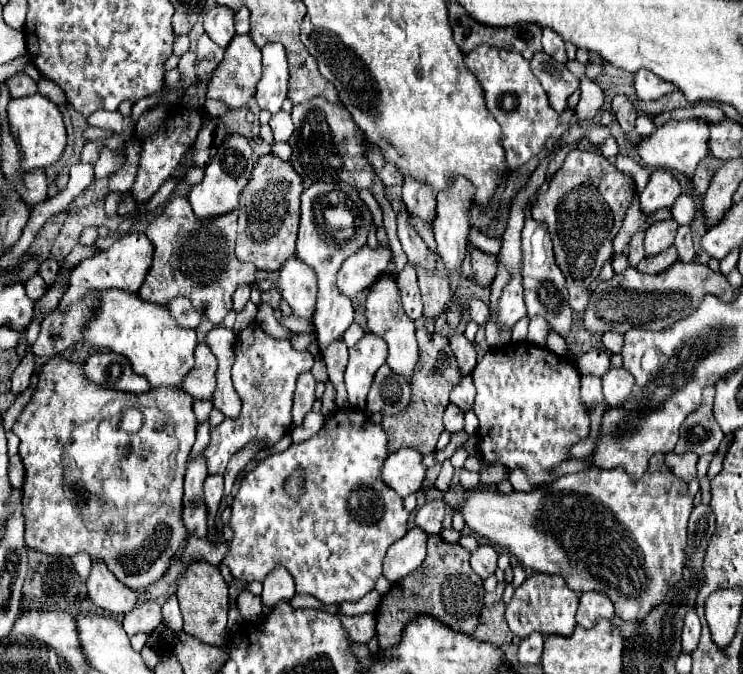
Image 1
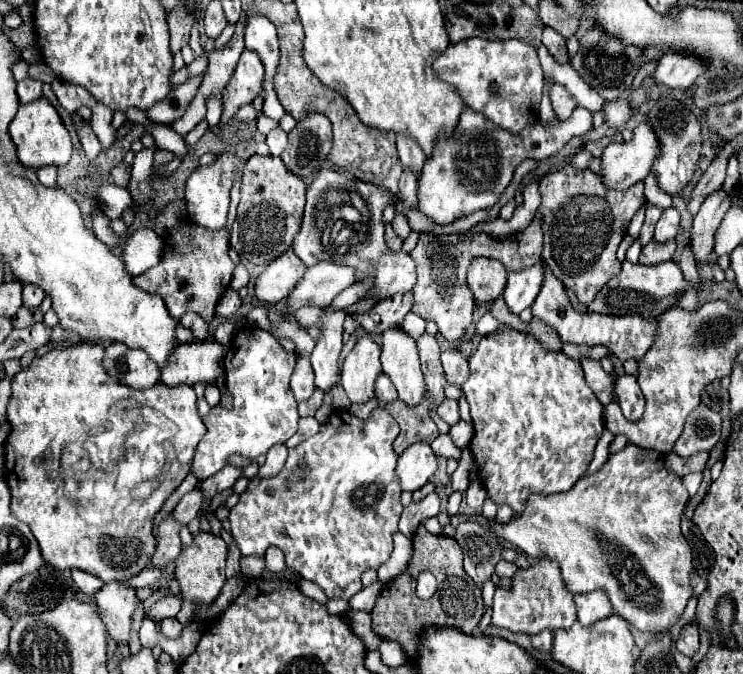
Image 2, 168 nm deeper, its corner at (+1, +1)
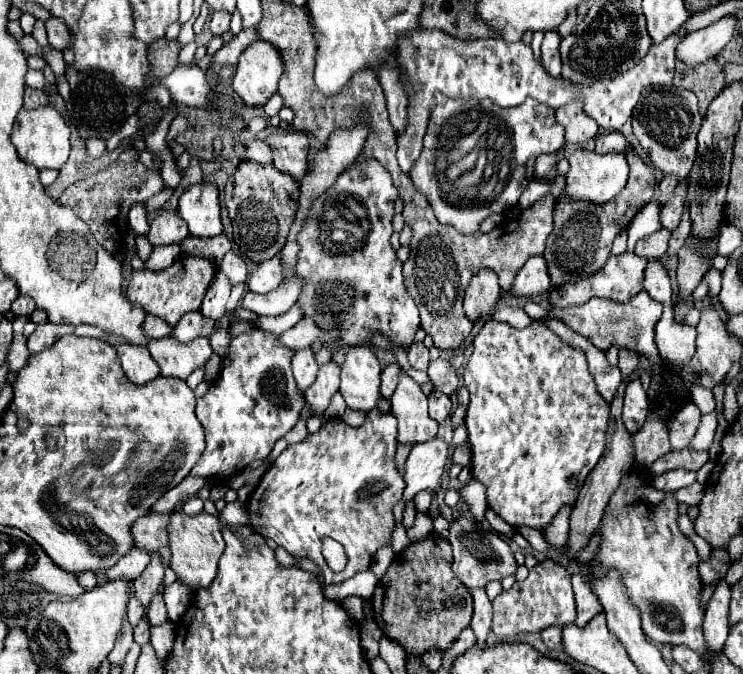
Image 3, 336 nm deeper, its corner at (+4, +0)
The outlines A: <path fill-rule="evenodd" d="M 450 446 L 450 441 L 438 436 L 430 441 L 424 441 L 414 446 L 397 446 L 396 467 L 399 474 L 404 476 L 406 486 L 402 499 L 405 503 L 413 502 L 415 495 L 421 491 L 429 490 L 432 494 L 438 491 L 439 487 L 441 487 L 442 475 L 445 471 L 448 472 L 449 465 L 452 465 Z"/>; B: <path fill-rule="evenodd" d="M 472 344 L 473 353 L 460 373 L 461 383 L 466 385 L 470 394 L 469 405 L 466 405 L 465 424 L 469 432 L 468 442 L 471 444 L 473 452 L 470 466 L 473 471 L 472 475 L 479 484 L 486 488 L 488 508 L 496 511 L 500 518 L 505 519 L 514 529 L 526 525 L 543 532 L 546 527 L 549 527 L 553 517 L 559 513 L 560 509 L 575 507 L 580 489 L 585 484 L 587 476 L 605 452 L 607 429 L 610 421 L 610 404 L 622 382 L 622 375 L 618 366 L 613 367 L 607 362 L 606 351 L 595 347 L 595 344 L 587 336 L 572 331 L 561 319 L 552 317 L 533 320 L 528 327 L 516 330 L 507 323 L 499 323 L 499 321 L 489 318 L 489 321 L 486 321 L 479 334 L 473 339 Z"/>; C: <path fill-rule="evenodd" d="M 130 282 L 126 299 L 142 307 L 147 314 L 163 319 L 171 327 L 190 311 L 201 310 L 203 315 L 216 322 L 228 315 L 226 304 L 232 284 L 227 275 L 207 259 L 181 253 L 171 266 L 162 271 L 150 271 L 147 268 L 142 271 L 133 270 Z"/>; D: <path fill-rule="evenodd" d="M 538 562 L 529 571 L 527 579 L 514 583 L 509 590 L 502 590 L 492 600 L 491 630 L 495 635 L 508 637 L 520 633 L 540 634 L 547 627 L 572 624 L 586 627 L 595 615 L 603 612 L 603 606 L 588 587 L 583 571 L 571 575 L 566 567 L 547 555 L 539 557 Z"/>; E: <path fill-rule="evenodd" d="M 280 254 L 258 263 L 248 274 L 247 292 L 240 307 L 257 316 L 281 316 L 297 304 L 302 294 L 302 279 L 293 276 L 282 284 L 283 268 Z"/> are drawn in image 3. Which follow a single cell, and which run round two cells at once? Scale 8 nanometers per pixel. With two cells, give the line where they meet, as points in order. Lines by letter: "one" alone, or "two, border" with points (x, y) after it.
A: two, border (412, 446), (404, 462), (404, 475)
B: two, border (542, 319), (569, 345), (582, 351), (600, 396), (609, 404)
C: two, border (217, 269), (213, 275), (213, 280), (202, 298), (200, 309)
D: two, border (572, 575), (570, 583), (575, 604), (574, 623)
E: two, border (281, 285), (263, 293), (247, 290)

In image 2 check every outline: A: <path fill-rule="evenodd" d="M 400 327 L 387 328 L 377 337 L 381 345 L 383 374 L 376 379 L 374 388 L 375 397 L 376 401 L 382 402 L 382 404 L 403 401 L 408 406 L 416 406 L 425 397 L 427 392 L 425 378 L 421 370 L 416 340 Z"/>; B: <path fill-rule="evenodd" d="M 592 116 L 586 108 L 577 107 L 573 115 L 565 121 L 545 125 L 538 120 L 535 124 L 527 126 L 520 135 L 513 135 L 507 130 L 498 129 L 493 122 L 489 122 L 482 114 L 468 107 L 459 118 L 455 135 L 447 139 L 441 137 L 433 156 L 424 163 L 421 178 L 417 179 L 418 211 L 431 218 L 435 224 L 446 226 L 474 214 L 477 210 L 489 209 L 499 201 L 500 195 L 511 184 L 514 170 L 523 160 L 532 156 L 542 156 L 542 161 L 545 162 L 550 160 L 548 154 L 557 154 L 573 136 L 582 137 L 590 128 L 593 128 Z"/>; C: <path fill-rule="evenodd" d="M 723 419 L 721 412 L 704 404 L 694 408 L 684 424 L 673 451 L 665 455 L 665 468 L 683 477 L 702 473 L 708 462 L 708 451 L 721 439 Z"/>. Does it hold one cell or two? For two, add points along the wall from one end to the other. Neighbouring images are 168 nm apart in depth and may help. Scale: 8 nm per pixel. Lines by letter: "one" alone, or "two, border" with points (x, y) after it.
A: two, border (383, 372), (393, 384), (399, 400)
B: one
C: two, border (672, 451), (683, 457), (699, 451), (705, 450), (707, 452)

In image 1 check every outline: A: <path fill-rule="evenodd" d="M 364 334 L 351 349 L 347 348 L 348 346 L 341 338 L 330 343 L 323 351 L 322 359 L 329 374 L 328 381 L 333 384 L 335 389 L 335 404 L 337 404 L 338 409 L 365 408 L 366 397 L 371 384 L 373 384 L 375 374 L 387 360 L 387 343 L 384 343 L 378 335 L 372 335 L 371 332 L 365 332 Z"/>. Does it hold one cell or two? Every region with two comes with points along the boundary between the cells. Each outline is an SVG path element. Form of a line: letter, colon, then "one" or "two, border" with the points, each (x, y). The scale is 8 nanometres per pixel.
A: two, border (348, 349), (343, 381), (347, 399), (351, 406)

